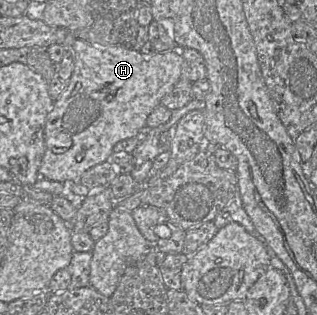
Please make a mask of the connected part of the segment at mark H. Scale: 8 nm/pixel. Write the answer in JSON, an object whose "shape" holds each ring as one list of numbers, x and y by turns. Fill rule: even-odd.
{"shape":[[71,32,67,34,65,45,63,46,70,48,73,53,74,70,69,81,66,83,65,90,56,100,54,100,53,107,46,118,45,153,42,158,41,166,39,167,39,176,40,178,62,182,66,190,66,185,68,185,70,182,80,178,86,171,88,171,92,167,107,161,107,159,113,154,114,146,118,142,127,138,136,137,141,132,141,130,146,127,146,120,148,116,156,107,161,104,162,99,181,79,183,57,180,54,180,48,178,48,179,51,173,50,165,53,157,52,155,54,143,54,140,51,134,50,133,48,126,48,124,46,95,45,92,43,88,43,75,38]]}

